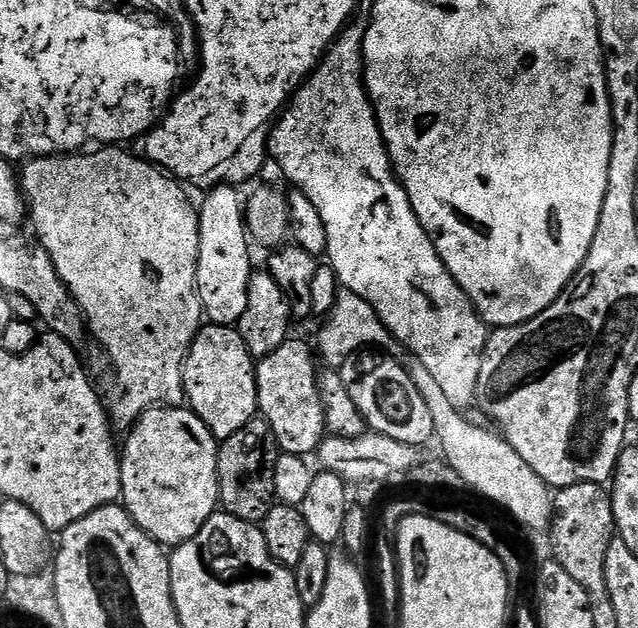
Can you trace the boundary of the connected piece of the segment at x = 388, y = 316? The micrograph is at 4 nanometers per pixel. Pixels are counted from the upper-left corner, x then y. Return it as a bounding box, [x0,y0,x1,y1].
[269,19,488,409]

